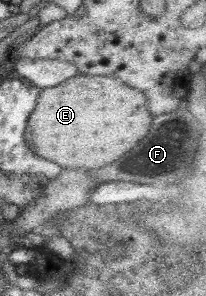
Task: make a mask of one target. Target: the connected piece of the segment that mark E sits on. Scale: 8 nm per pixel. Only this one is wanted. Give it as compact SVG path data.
M76 74L52 88L40 89L23 138L36 156L50 158L62 168L98 168L136 146L150 128L152 113L146 94L115 76Z

